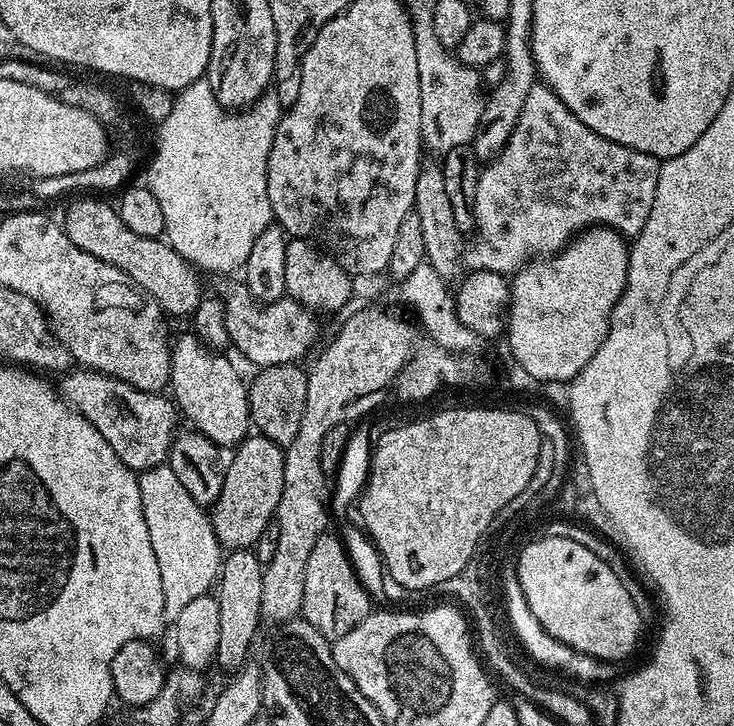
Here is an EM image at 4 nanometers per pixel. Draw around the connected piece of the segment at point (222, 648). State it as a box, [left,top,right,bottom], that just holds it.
[214,548,264,674]

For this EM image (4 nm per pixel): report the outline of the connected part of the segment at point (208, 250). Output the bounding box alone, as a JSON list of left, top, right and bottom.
[146,78,281,273]

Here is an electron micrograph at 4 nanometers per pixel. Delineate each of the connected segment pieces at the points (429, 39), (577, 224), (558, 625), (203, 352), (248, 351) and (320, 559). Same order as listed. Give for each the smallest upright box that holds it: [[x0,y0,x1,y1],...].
[[417,26,484,154],[462,82,661,274],[515,536,642,662],[170,334,250,449],[222,282,320,369],[300,531,374,642]]

